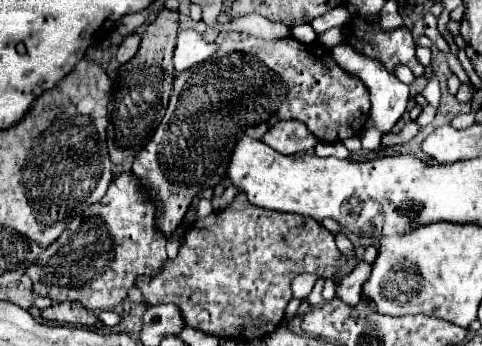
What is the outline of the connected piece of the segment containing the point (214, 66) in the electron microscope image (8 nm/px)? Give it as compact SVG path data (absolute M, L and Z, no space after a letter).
M241 31L219 33L215 43L219 45L219 51L209 61L187 69L175 79L167 113L149 145L145 145L145 149L133 161L131 169L131 173L145 189L149 201L155 205L157 227L167 239L183 221L195 195L207 187L215 187L227 181L229 159L235 143L241 137L261 139L275 123L297 119L303 121L319 141L337 143L339 137L341 141L357 137L369 117L369 91L363 87L363 83L339 69L333 57L325 57L327 53L313 49L313 45L303 45L295 39L267 43Z

